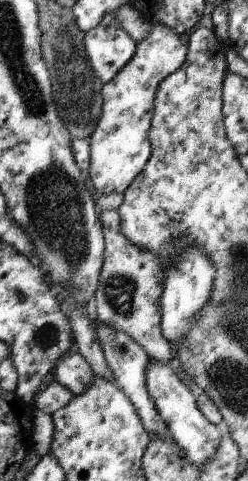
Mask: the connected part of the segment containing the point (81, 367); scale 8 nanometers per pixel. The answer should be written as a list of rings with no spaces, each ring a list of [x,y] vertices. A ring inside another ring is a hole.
[[[74,348],[70,352],[70,356],[66,356],[64,360],[58,363],[53,378],[70,389],[74,395],[80,396],[84,392],[88,392],[93,386],[96,374],[94,374],[89,361],[81,355],[77,348]]]

